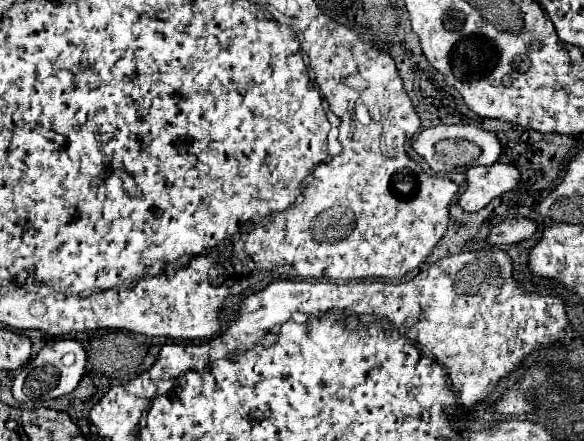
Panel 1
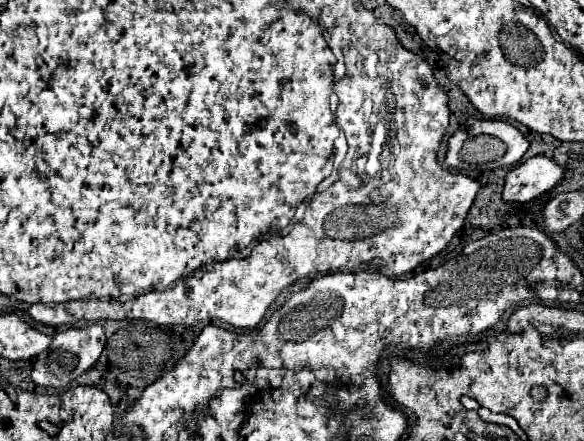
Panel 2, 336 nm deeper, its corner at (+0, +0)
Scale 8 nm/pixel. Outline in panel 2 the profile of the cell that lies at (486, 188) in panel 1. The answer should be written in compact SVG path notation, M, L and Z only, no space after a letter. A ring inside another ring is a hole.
M536 155L524 161L522 165L514 167L506 175L502 197L504 201L510 203L526 203L554 189L562 179L564 179L564 167L560 167L556 161L544 155Z

